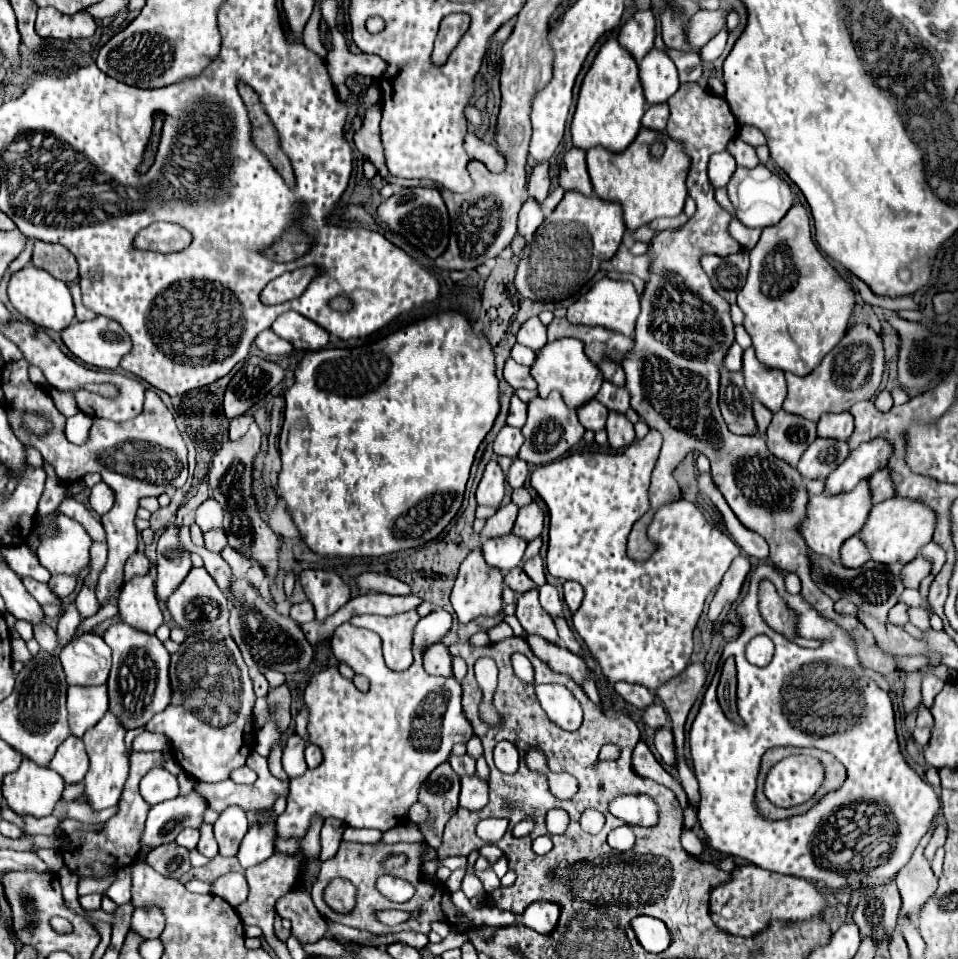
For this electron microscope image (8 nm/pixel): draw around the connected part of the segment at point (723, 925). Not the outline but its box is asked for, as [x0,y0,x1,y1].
[711,866,825,938]

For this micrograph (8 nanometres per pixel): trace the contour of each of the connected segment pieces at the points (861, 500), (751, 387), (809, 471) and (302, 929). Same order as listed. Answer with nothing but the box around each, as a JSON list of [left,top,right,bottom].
[[797,480,871,562],[743,348,787,414],[797,438,849,480],[275,878,327,942]]

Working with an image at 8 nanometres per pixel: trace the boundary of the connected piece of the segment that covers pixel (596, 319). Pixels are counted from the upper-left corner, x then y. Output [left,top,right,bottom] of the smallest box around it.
[567,278,639,336]

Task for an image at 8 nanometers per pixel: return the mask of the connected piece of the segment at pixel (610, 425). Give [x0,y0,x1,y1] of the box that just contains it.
[607,412,635,450]

